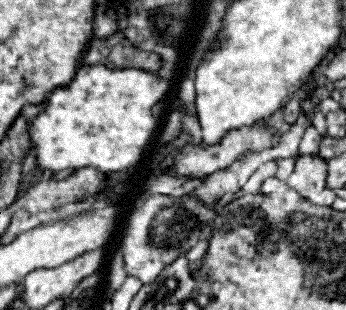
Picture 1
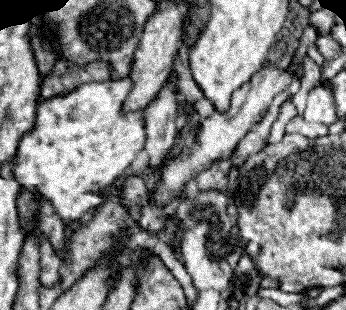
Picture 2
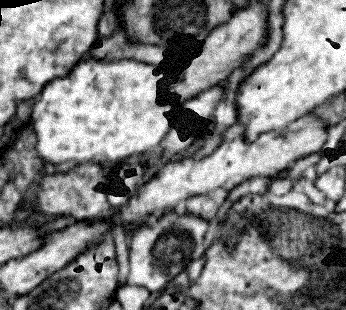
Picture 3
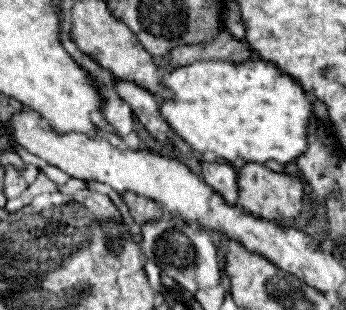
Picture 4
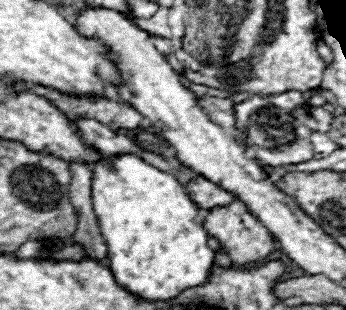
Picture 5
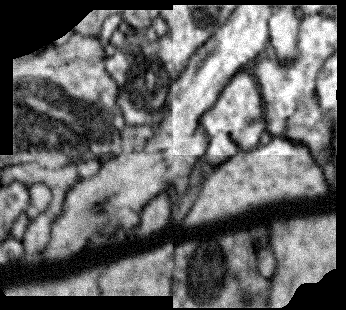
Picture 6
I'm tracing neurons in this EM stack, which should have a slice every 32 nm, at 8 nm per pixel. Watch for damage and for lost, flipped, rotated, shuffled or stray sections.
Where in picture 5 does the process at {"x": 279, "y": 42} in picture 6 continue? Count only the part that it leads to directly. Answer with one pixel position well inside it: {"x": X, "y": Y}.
{"x": 315, "y": 288}

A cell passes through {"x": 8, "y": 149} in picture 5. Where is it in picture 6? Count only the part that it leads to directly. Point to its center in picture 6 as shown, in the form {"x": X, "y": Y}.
{"x": 217, "y": 291}

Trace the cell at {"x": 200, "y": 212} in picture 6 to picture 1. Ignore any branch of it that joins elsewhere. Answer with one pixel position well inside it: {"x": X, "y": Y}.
{"x": 107, "y": 120}

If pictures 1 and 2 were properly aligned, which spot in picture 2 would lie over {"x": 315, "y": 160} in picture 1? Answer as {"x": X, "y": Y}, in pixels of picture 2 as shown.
{"x": 320, "y": 85}

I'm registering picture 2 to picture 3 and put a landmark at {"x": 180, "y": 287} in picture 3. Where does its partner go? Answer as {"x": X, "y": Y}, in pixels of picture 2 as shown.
{"x": 246, "y": 275}

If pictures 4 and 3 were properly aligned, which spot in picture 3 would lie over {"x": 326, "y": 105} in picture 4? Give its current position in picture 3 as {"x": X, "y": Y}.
{"x": 19, "y": 105}

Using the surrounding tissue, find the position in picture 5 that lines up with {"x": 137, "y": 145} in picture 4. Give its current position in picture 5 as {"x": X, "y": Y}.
{"x": 152, "y": 125}

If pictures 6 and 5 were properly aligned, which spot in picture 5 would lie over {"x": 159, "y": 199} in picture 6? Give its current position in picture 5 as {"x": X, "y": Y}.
{"x": 142, "y": 119}

